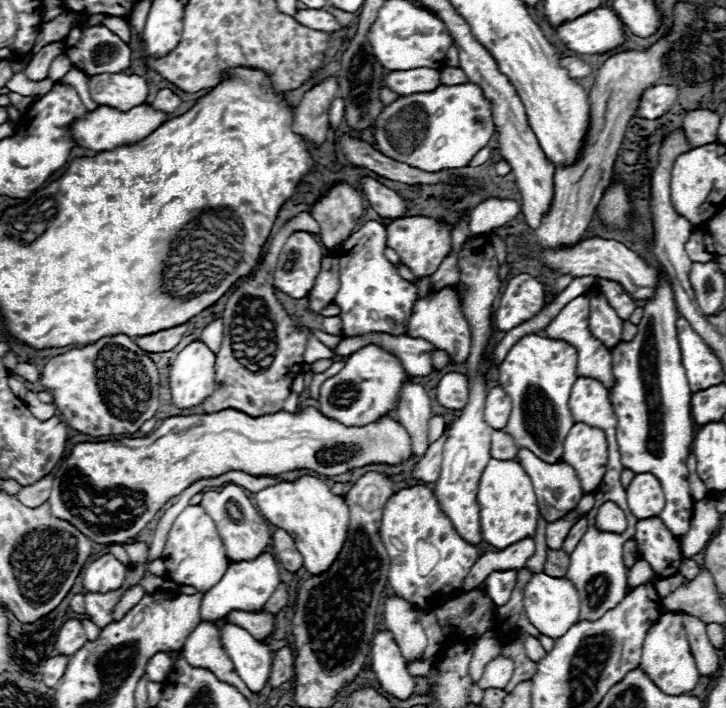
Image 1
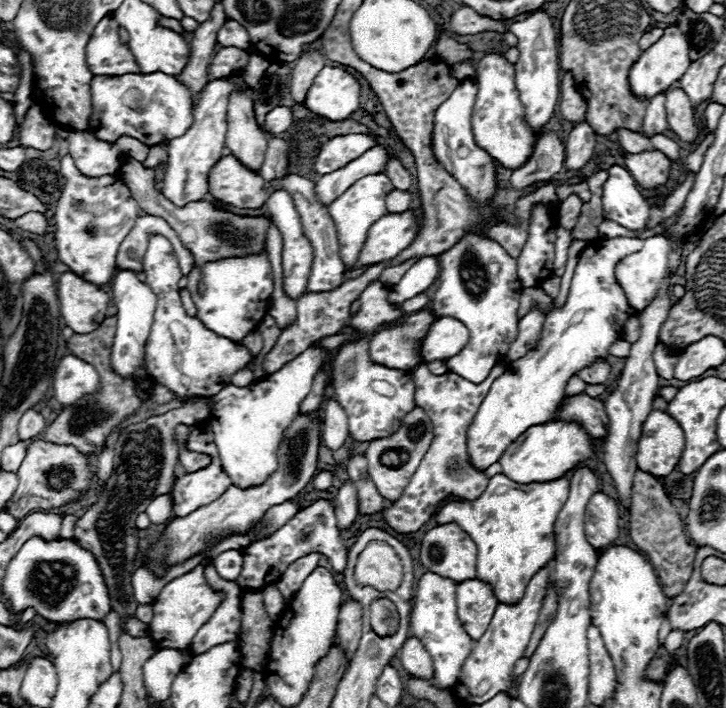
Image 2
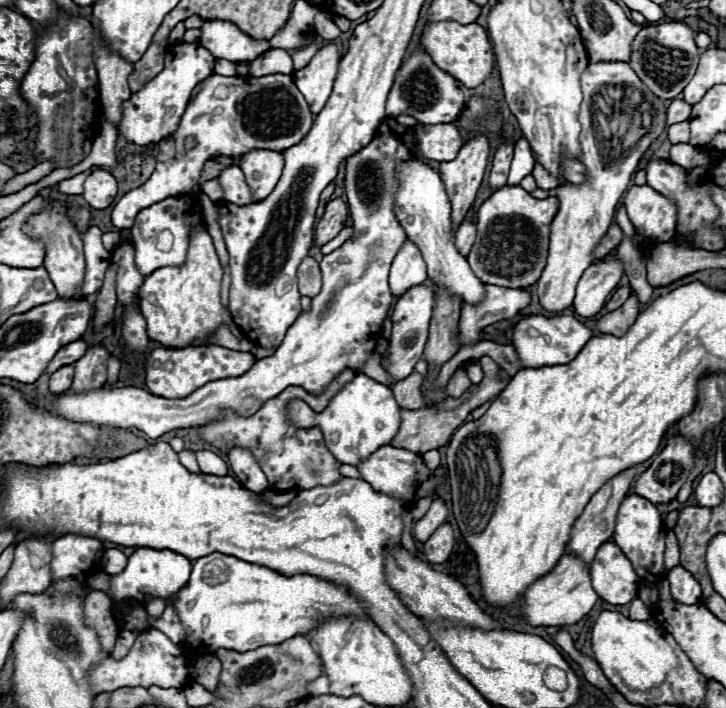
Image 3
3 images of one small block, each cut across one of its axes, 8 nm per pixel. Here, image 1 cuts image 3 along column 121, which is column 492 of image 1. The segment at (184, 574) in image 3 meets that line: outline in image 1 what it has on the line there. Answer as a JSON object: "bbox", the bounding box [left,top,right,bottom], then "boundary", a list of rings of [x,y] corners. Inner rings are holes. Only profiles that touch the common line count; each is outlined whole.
{"bbox":[484,570,516,606],"boundary":[[[502,570],[502,572],[492,572],[486,580],[484,580],[484,588],[488,592],[488,596],[494,600],[496,606],[502,606],[508,602],[512,590],[516,584],[516,570]]]}

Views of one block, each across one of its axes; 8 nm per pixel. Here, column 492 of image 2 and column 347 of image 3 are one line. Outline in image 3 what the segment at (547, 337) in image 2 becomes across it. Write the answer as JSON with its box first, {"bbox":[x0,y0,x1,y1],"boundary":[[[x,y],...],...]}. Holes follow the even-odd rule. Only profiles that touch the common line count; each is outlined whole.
{"bbox":[316,374,400,466],"boundary":[[[356,374],[352,382],[344,384],[340,392],[336,392],[330,404],[316,414],[316,426],[320,426],[326,446],[332,456],[342,464],[356,466],[360,460],[368,458],[380,446],[392,442],[400,428],[400,406],[396,404],[392,390],[366,374]]]}

